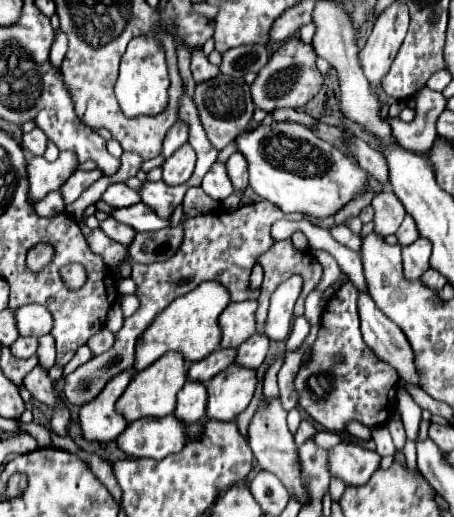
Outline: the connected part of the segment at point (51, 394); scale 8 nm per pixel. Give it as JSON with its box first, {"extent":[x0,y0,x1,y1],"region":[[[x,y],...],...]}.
{"extent":[23,367,59,409],"region":[[[35,367],[35,369],[23,379],[23,383],[25,383],[27,391],[29,391],[39,403],[43,403],[43,405],[47,405],[47,407],[51,407],[51,409],[57,407],[59,395],[57,395],[57,391],[53,389],[53,383],[51,383],[47,371],[43,371],[41,367]]]}

